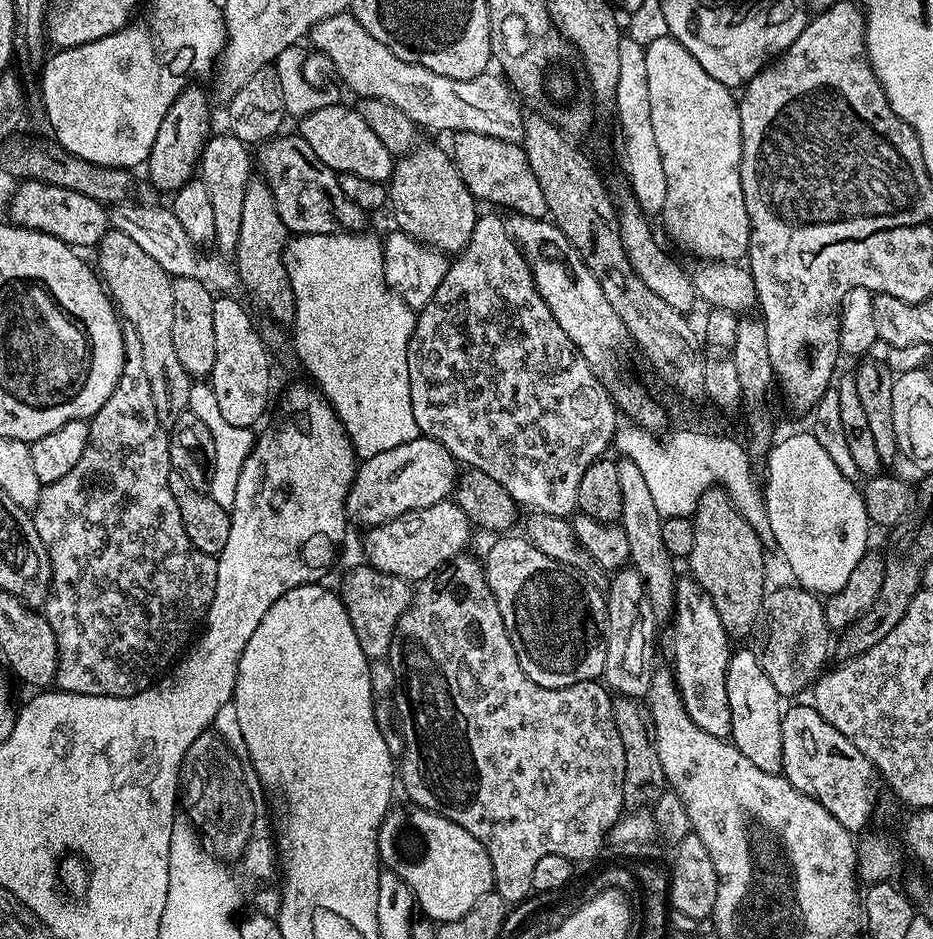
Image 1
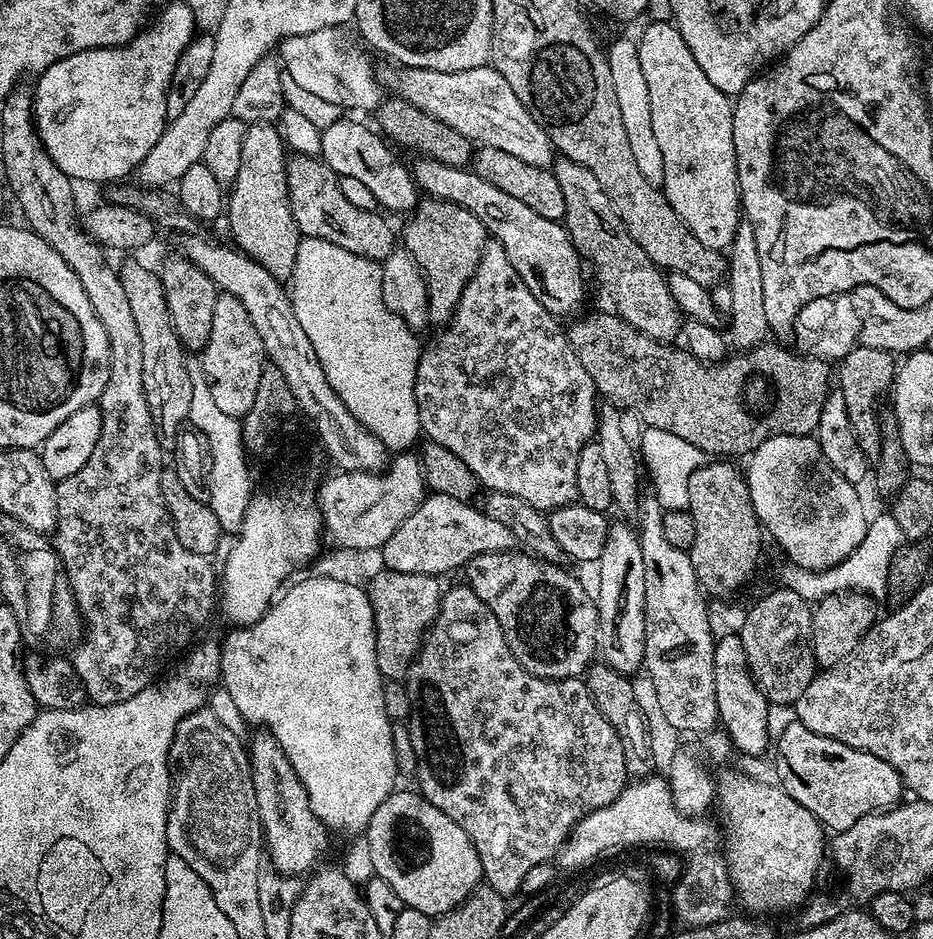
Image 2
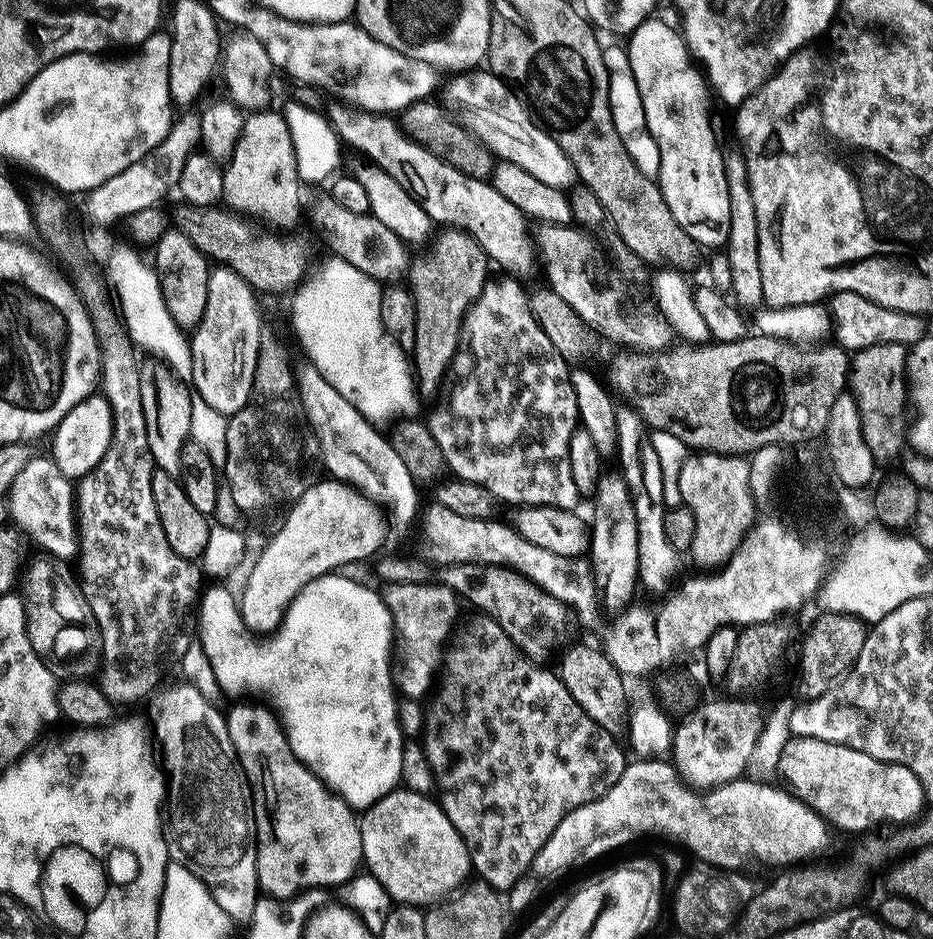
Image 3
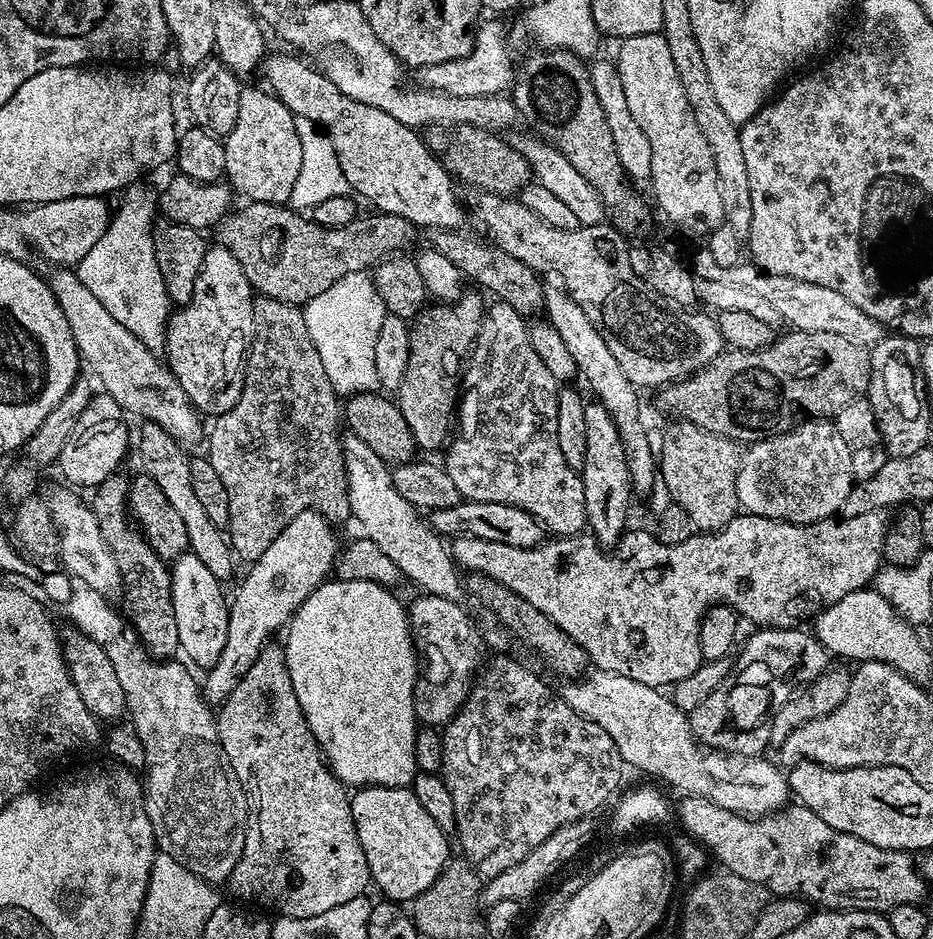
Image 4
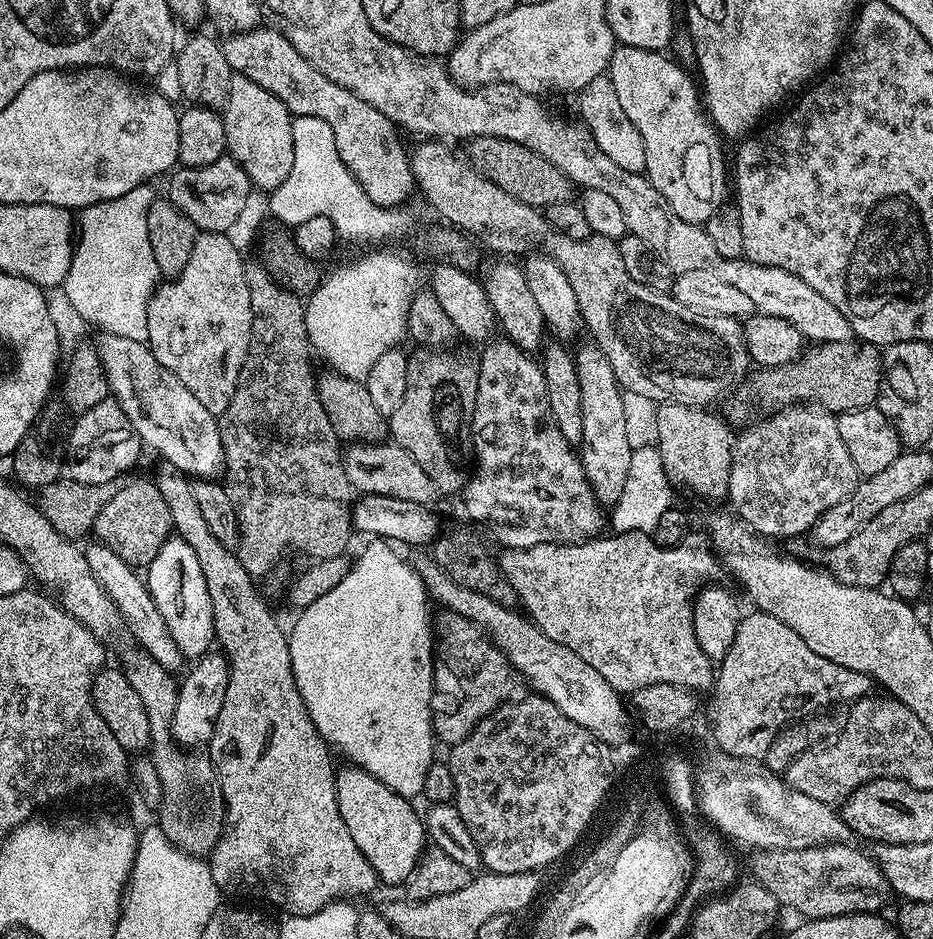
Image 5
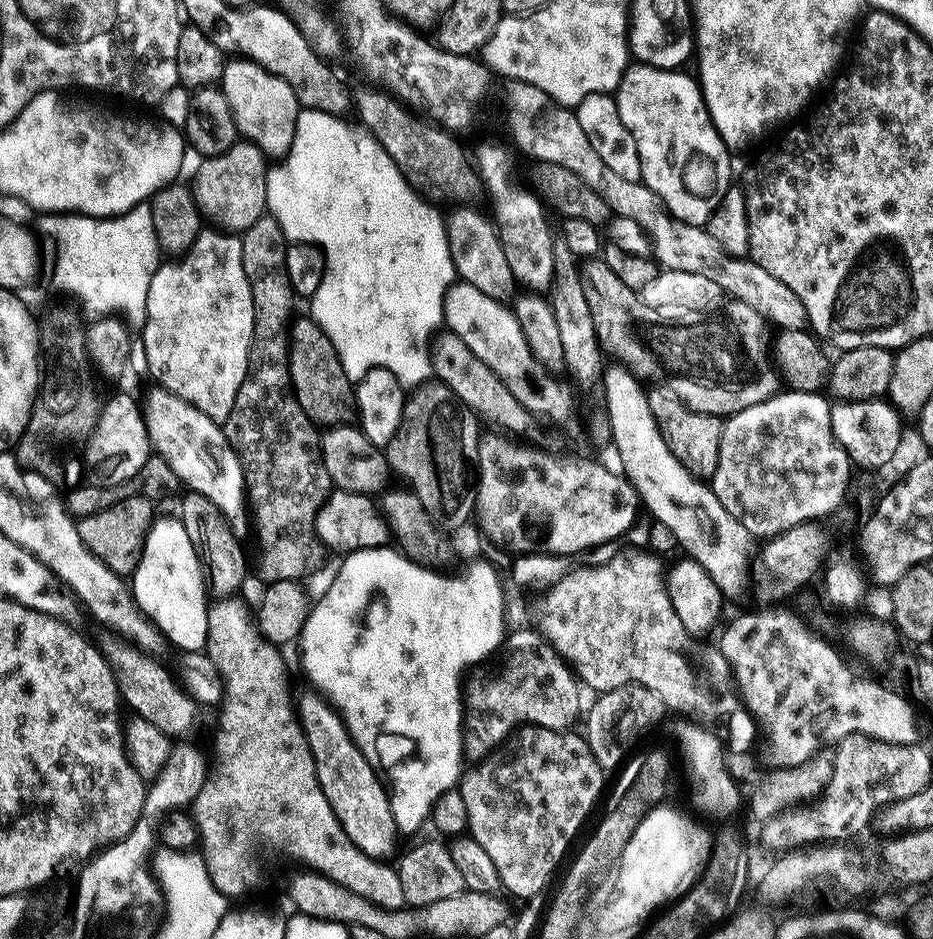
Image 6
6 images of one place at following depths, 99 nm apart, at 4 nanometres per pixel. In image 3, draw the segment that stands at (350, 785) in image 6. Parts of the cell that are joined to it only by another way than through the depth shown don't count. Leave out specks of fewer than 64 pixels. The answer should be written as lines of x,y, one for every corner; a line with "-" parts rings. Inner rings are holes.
397,787
395,792
363,809
359,822
363,867
397,905
431,905
455,893
473,871
466,842
462,842
458,830
454,830
450,818
431,795

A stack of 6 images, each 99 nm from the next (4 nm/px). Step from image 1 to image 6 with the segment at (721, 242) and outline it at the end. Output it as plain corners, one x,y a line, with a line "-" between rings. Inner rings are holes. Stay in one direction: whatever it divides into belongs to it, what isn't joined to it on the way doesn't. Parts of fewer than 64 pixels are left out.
636,62
624,69
614,99
626,130
630,130
638,146
642,182
647,188
654,190
654,194
658,194
658,198
675,219
687,224
707,225
718,202
722,202
733,183
732,160
728,157
731,156
730,150
708,116
704,93
701,92
699,83
693,77
691,80
684,70
654,68
650,64

